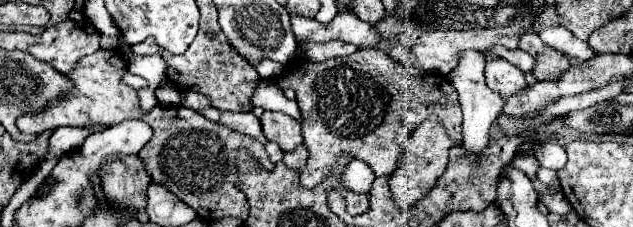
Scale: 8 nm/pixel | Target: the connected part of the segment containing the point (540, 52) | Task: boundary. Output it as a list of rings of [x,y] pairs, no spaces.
[[[527,32],[519,40],[519,50],[529,52],[535,58],[533,76],[537,80],[557,80],[563,72],[569,70],[567,56],[547,44],[543,44],[535,32]]]

